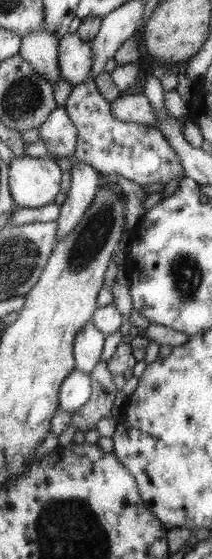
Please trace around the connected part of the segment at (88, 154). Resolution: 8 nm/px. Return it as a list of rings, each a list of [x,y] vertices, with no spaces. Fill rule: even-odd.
[[[94,79],[72,85],[64,108],[78,130],[73,157],[79,162],[92,166],[102,174],[127,178],[143,187],[147,184],[166,184],[186,176],[181,159],[166,135],[157,126],[115,118],[111,103],[101,94]]]

